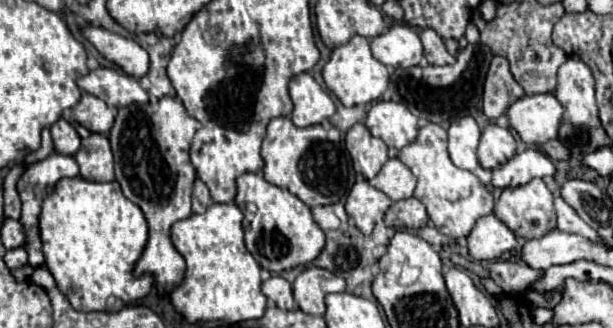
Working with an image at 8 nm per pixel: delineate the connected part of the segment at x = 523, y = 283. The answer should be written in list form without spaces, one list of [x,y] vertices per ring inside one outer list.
[[[495,261],[487,267],[489,277],[503,289],[507,295],[517,295],[529,289],[529,283],[537,281],[543,271],[531,269],[519,261]]]

